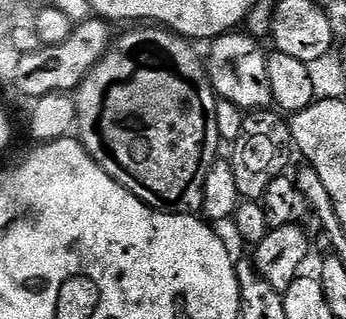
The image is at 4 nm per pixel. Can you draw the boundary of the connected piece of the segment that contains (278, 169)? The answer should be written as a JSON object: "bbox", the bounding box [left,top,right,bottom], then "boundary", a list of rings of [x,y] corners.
{"bbox":[231,107,295,202],"boundary":[[[269,107],[246,112],[243,131],[235,149],[237,154],[232,155],[231,162],[240,196],[247,201],[260,202],[267,187],[271,187],[271,179],[282,176],[288,170],[285,168],[289,165],[289,152],[292,154],[295,149],[288,120]]]}

